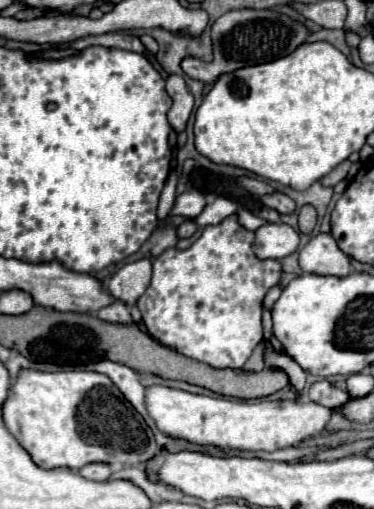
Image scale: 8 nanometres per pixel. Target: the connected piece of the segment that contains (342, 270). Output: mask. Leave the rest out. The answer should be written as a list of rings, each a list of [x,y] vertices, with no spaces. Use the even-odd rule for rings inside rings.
[[[331,234],[313,236],[299,252],[299,266],[303,272],[323,276],[347,276],[351,272],[349,256],[343,254]]]

